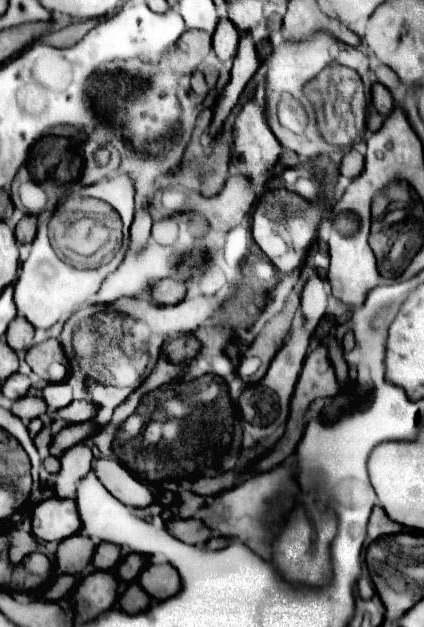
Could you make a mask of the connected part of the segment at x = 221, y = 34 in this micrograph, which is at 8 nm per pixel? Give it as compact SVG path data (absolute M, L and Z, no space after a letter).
M221 18L217 30L213 34L213 48L221 60L231 60L237 52L239 44L239 30L229 18Z

